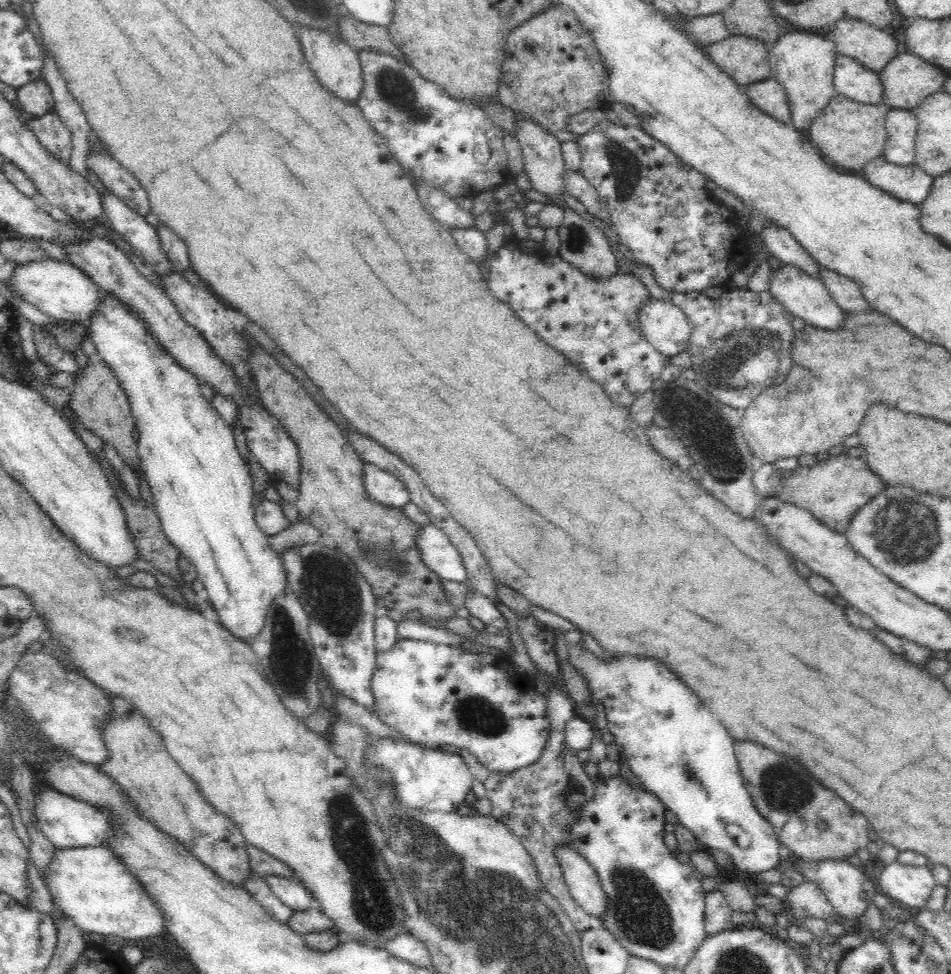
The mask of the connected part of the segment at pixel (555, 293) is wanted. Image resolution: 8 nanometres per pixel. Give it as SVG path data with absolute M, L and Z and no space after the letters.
M506 239L504 244L490 256L489 260L490 271L488 276L488 286L490 290L494 292L496 298L500 298L502 302L508 302L510 307L516 314L517 318L520 318L523 323L528 326L534 333L536 333L542 341L548 346L552 346L555 350L561 352L561 354L578 370L582 373L586 373L589 377L597 382L605 391L606 394L620 406L629 407L636 398L638 398L643 392L653 389L656 382L659 382L661 372L664 367L669 366L670 357L664 357L660 352L656 351L651 344L643 337L639 322L639 311L643 308L643 305L649 300L648 290L645 288L644 283L634 274L624 273L624 271L618 270L616 274L612 276L606 276L606 278L593 278L593 276L586 276L582 274L577 268L574 268L569 262L566 262L560 255L557 257L548 256L548 262L540 256L536 255L536 250L525 250L518 247L514 241Z

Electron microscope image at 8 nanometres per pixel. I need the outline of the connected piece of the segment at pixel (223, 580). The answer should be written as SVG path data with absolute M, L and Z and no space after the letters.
M103 293L102 303L100 304L97 312L91 317L91 320L87 324L88 338L96 345L97 355L101 361L112 369L116 379L120 381L120 386L126 391L128 402L130 403L130 412L134 423L140 433L137 442L138 454L141 458L141 465L144 472L144 477L147 480L147 484L153 494L154 510L159 516L161 527L167 539L179 550L179 554L187 558L187 560L196 568L197 578L202 582L208 596L206 597L213 604L215 610L215 620L217 623L224 627L230 634L233 634L236 638L240 638L243 641L251 642L256 638L256 634L260 634L262 626L264 626L264 618L268 614L268 608L272 604L272 600L284 592L284 588L287 586L287 572L280 560L280 554L276 553L270 543L268 543L268 535L262 532L262 529L257 525L254 510L252 506L252 497L254 495L254 489L252 488L252 476L248 471L248 465L243 460L242 456L236 449L236 443L234 443L234 432L231 426L228 426L221 418L220 413L211 405L207 398L204 398L199 392L198 385L199 380L195 374L189 372L185 368L180 367L176 360L172 359L166 349L162 349L162 345L148 333L148 327L144 323L144 319L136 313L132 313L132 310L128 309L124 303L120 303L116 297Z

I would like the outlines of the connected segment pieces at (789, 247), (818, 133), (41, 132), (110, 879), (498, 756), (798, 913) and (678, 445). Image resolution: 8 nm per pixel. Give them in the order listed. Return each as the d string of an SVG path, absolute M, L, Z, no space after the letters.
M768 222L759 234L776 260L791 264L810 276L819 276L819 263L787 230Z
M835 94L834 97L828 101L820 116L814 118L814 122L808 126L805 131L806 137L811 142L824 158L831 164L837 166L844 166L846 170L860 170L864 168L867 162L873 158L880 157L883 154L887 132L885 129L885 120L887 112L890 108L881 102L876 104L862 104L861 102L854 102L841 94Z
M53 110L34 117L27 122L28 130L36 135L37 141L48 151L53 154L63 164L69 164L72 154L72 137L70 130L66 128L64 122L60 120Z
M108 847L57 849L42 878L53 903L81 932L130 940L156 938L166 933L161 907Z
M399 639L389 651L376 653L371 691L375 715L409 742L423 747L466 748L491 773L512 772L531 766L542 754L549 735L546 699L536 693L535 678L516 672L510 659L467 652L459 645Z
M804 881L788 889L788 903L792 905L791 921L806 919L807 917L827 919L838 918L827 896L814 882Z
M653 423L650 427L644 428L644 432L647 440L659 455L672 460L676 466L686 472L693 465L693 460L689 457L684 443L672 430L661 428Z

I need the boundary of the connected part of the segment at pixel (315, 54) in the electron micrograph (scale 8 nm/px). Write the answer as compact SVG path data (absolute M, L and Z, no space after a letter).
M302 25L294 27L306 62L320 84L338 98L354 102L364 88L358 51L347 43L345 37L334 37L326 31Z

